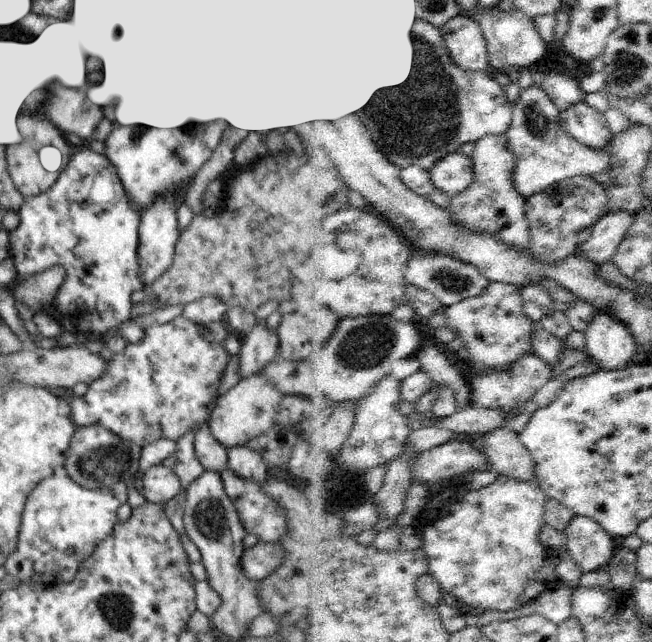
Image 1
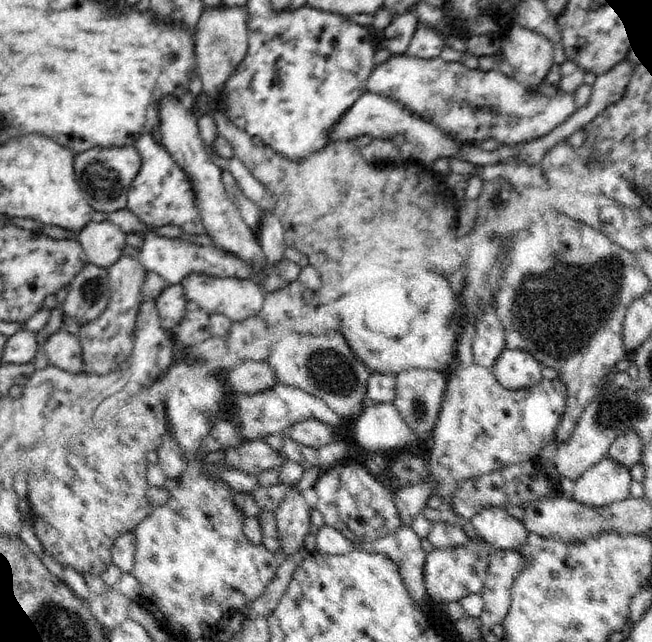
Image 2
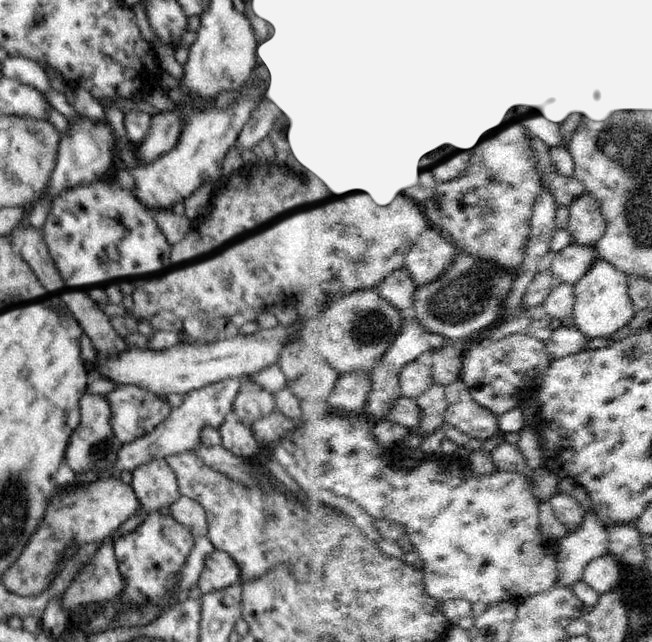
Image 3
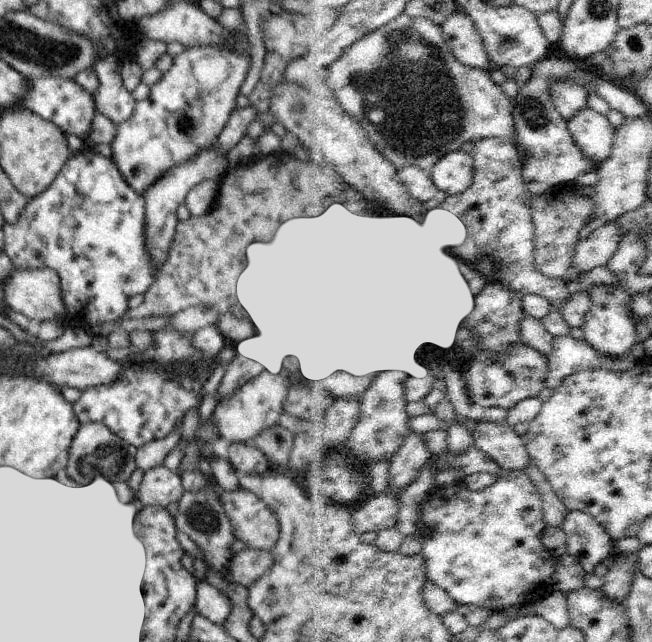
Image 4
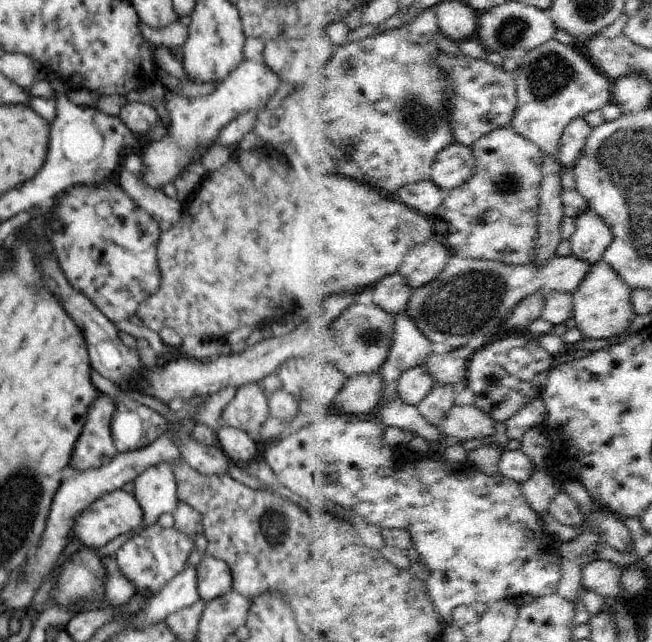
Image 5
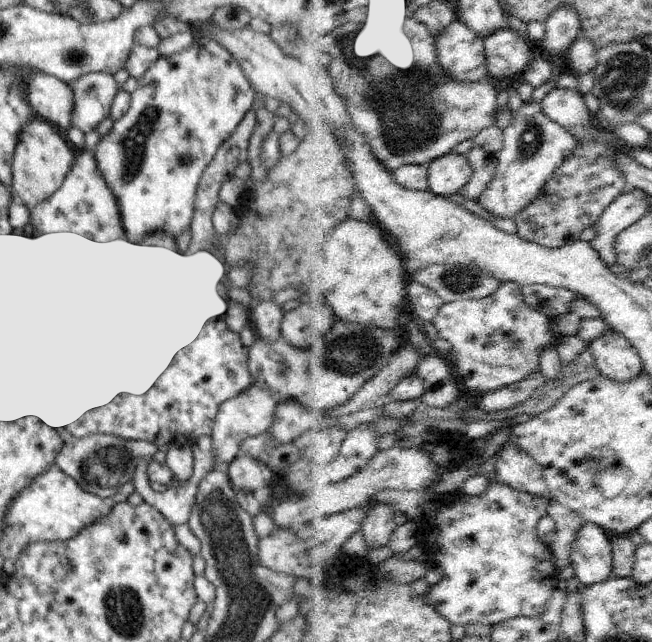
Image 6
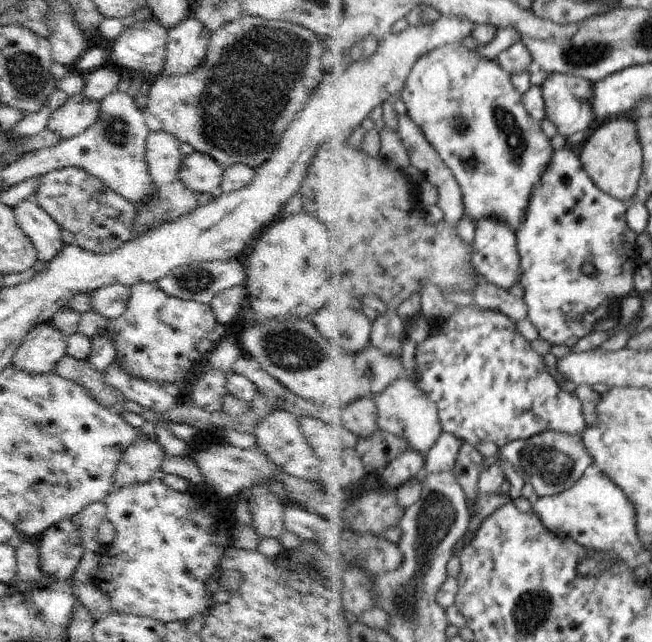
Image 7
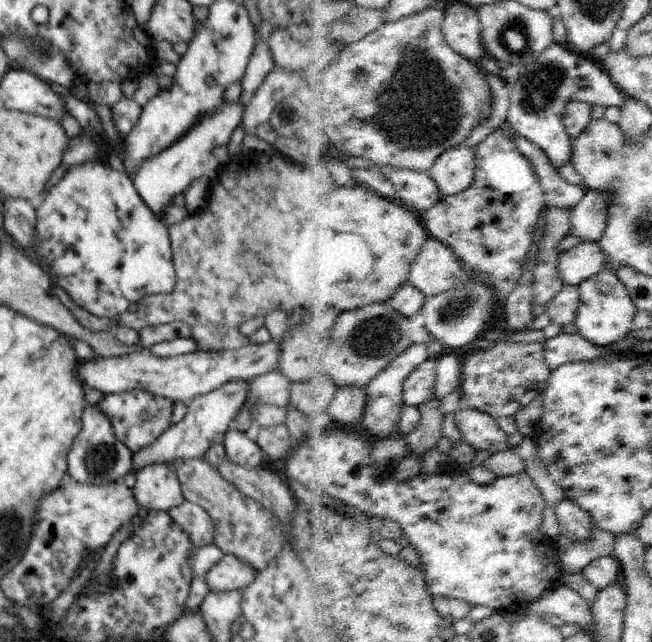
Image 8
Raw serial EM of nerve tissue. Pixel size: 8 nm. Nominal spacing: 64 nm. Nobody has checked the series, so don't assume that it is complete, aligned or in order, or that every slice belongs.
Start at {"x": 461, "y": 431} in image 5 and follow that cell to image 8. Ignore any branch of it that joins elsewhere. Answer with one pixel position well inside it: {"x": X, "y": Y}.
{"x": 480, "y": 429}

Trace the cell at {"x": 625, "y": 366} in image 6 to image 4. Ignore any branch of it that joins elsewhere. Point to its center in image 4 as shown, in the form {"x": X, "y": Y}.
{"x": 612, "y": 330}

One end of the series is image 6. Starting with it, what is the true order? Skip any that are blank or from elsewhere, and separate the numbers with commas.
6, 7, 1, 4, 2, 8, 3, 5

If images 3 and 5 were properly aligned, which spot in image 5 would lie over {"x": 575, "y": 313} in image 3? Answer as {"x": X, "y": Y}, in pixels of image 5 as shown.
{"x": 577, "y": 319}

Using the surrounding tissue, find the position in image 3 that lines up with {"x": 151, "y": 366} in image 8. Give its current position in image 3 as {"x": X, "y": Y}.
{"x": 148, "y": 356}

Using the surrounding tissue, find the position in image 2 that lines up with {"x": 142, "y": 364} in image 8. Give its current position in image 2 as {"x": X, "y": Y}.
{"x": 206, "y": 175}

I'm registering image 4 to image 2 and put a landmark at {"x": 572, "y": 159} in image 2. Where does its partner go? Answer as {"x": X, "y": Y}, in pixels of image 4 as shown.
{"x": 289, "y": 29}

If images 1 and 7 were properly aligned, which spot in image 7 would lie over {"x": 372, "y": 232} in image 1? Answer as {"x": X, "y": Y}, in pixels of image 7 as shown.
{"x": 279, "y": 232}

